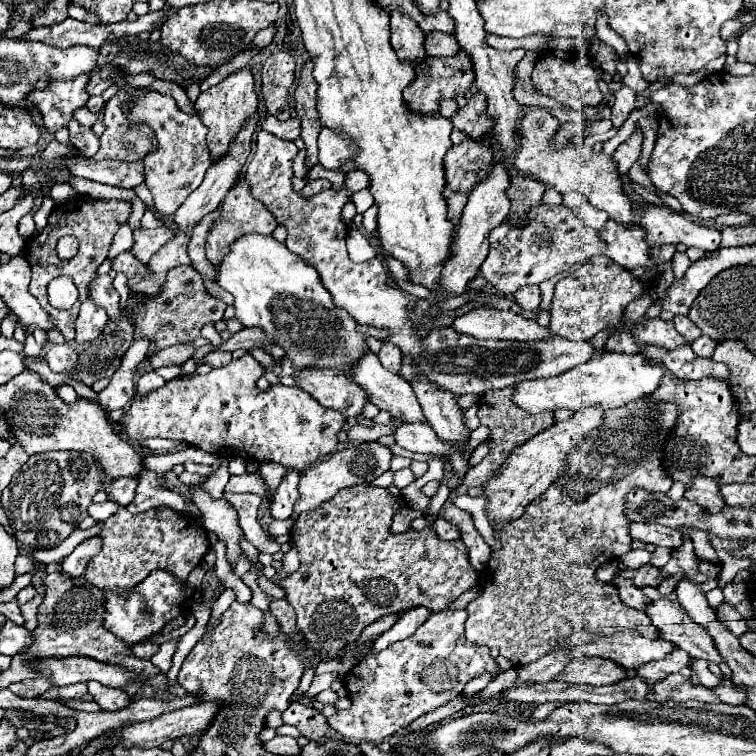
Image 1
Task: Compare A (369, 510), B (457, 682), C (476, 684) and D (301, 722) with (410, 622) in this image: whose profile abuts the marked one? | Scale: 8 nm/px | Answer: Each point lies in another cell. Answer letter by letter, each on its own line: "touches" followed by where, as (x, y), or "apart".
A: touches (418, 606)
B: touches (403, 638)
C: apart
D: apart

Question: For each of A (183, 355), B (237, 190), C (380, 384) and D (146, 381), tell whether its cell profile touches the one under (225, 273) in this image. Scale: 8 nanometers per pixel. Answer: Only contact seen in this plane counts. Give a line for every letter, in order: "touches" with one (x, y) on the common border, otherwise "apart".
A: apart
B: touches (238, 238)
C: touches (354, 360)
D: apart

